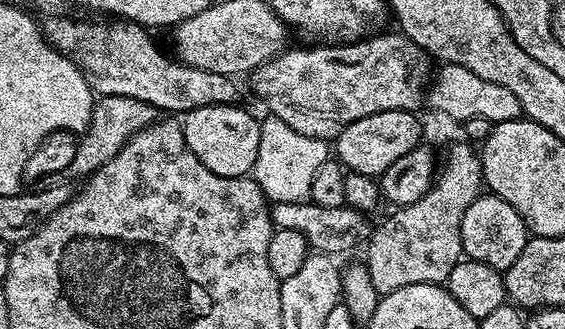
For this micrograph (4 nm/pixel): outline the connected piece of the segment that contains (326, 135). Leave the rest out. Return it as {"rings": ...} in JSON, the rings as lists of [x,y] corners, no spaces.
{"rings":[[[401,31],[393,32],[382,33],[379,37],[367,35],[360,41],[349,43],[318,43],[313,46],[315,49],[287,48],[249,74],[248,81],[255,95],[270,108],[267,109],[269,116],[284,119],[292,131],[323,139],[337,138],[338,133],[344,131],[348,123],[356,123],[356,119],[376,115],[380,111],[414,111],[421,101],[423,104],[424,83],[432,77],[432,58]]]}

